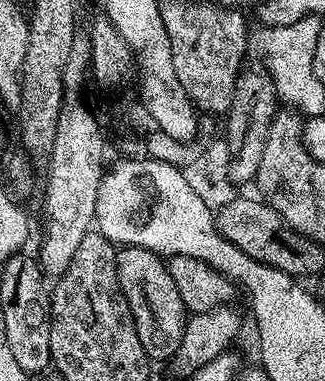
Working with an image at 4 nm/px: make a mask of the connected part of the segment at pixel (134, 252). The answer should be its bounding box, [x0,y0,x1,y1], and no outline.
[116,246,188,363]

